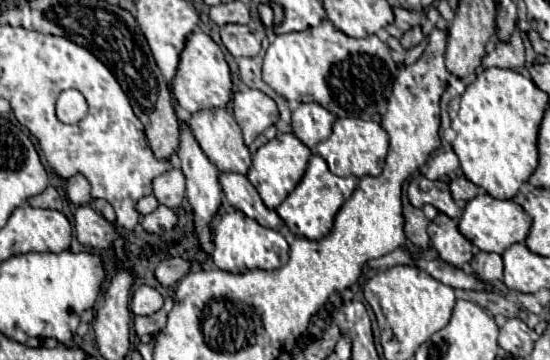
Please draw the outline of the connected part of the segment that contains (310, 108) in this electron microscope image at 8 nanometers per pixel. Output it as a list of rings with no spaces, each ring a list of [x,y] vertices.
[[[300,103],[292,111],[292,131],[308,149],[314,149],[332,133],[332,121],[332,113],[316,103]]]

